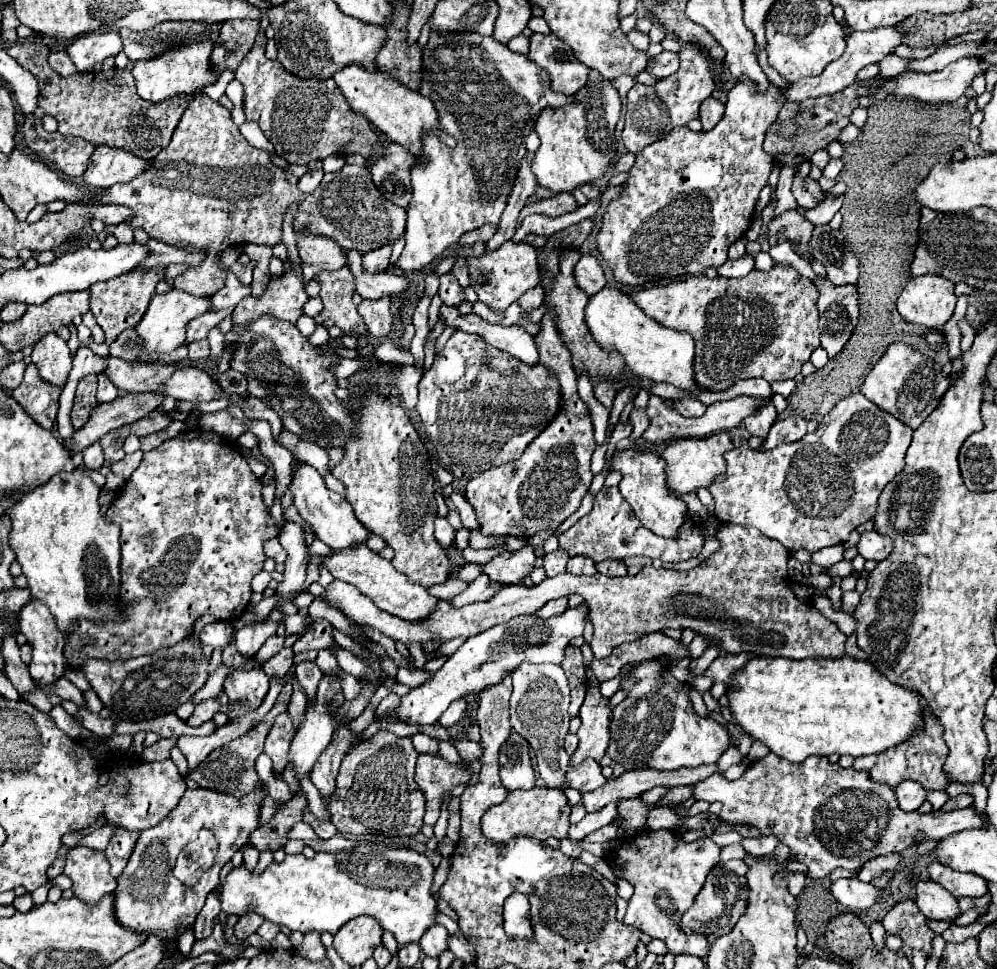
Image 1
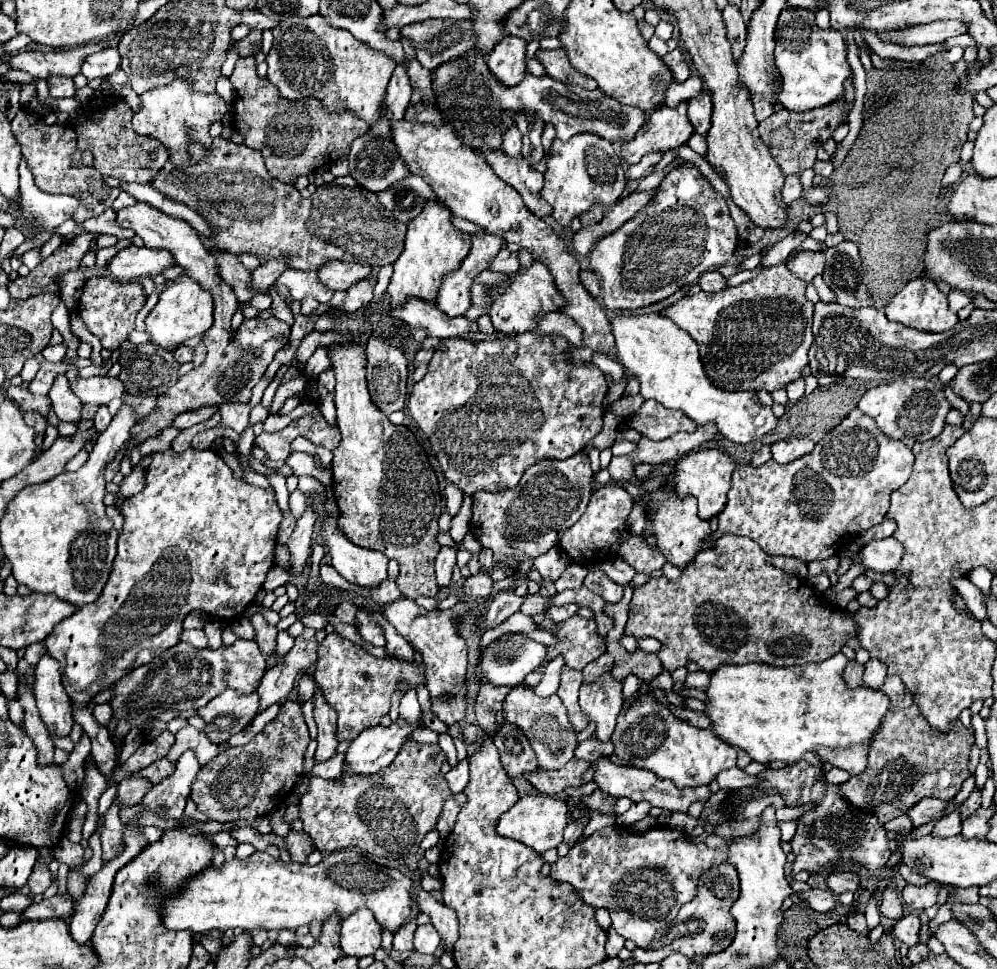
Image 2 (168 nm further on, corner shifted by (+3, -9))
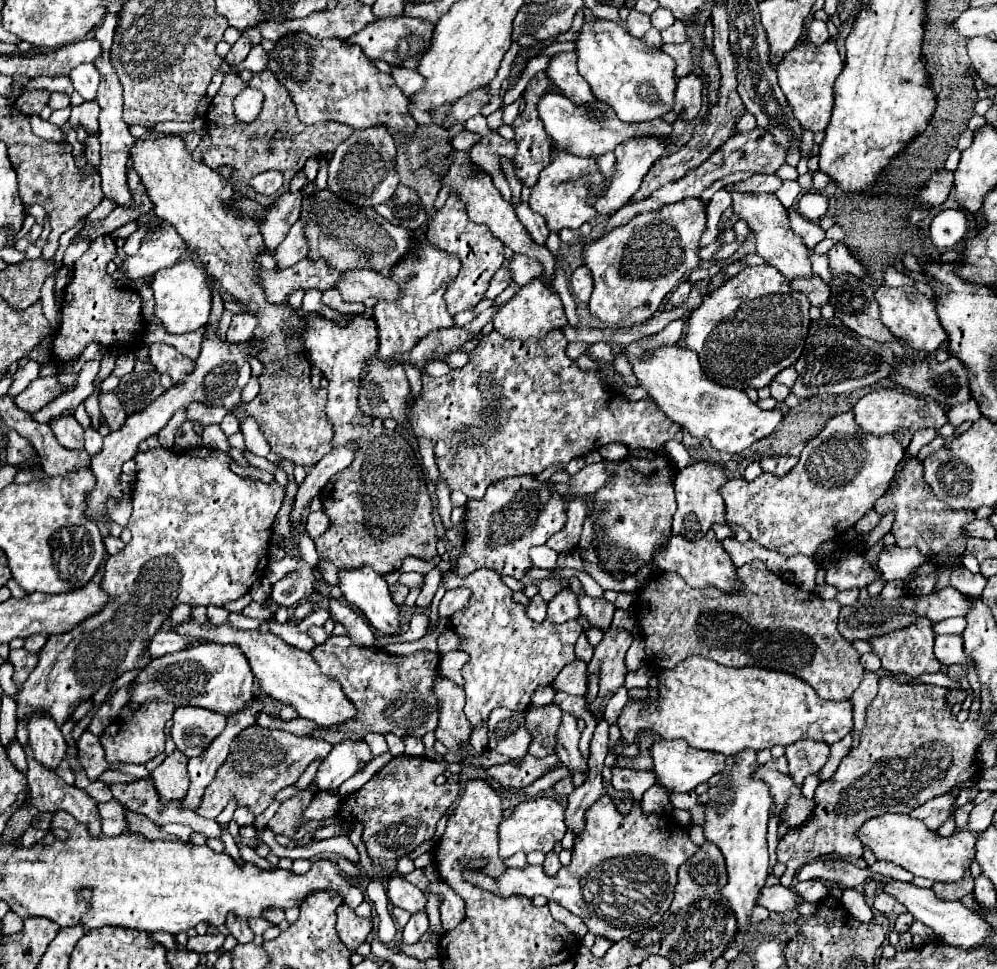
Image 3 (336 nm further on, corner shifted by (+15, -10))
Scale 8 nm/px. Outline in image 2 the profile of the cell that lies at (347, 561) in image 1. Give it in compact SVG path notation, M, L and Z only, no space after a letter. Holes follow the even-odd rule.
M401 598L385 606L385 618L395 626L395 630L413 646L413 650L423 654L427 666L427 690L431 696L433 714L447 726L459 724L467 712L467 646L457 632L457 618L469 610L469 604L455 604L449 610L425 610L411 598Z

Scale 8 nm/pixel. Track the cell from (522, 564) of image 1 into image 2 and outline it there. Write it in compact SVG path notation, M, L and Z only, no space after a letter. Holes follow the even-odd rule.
M477 574L477 576L469 576L463 582L463 592L469 598L485 598L493 588L493 580L489 578L489 574Z

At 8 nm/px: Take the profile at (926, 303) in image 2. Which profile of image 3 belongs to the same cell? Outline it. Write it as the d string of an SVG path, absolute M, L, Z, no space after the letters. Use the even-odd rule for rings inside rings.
M881 285L875 291L875 299L881 309L881 321L885 327L899 339L905 339L911 347L915 349L925 349L925 351L935 351L941 341L947 339L947 333L939 321L937 315L937 303L925 297L921 291L915 287L887 287Z

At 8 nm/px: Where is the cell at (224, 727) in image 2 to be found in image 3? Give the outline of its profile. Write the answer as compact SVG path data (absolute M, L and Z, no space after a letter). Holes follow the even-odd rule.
M177 707L173 715L171 737L187 757L201 755L213 739L225 729L227 717L203 707Z

